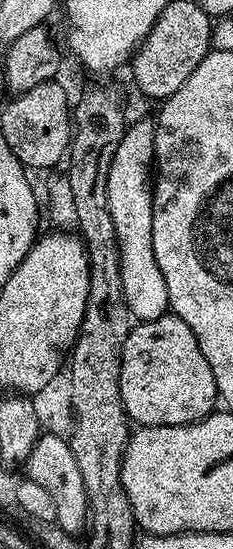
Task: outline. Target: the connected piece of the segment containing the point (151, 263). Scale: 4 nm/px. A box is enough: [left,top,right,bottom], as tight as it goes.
[109,119,169,320]

